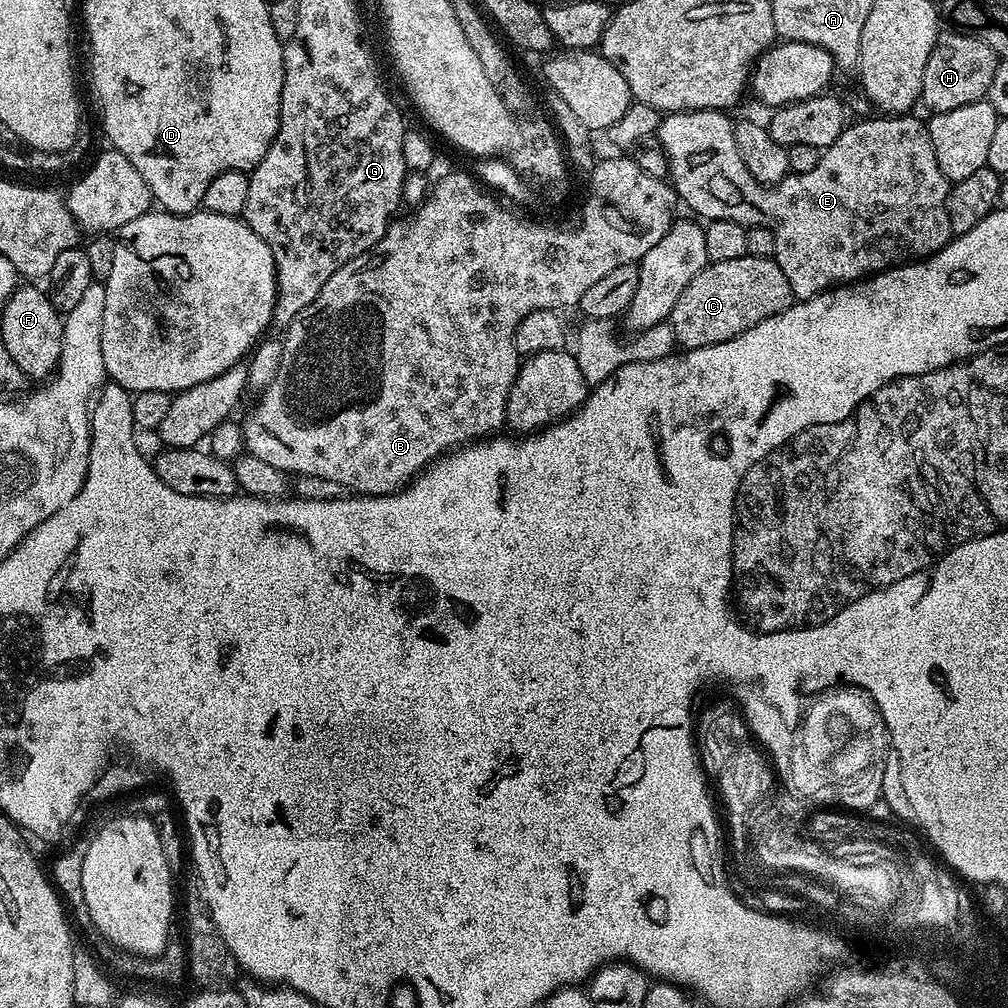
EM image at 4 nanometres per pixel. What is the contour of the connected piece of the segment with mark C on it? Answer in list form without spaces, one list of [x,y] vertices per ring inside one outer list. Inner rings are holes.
[[[746,255],[734,262],[718,262],[717,264],[709,262],[702,271],[694,274],[690,286],[686,286],[686,290],[682,290],[682,298],[678,298],[678,302],[674,302],[670,323],[676,335],[676,343],[681,349],[714,346],[750,330],[766,317],[786,310],[793,300],[790,282],[786,282],[786,274],[782,274],[775,259],[767,260]]]

